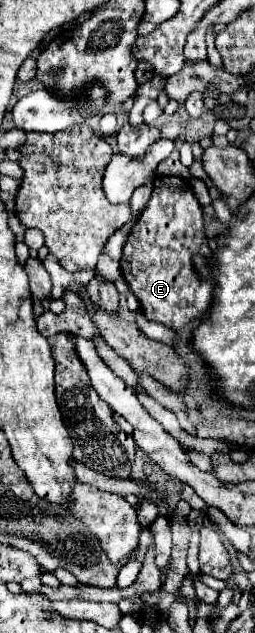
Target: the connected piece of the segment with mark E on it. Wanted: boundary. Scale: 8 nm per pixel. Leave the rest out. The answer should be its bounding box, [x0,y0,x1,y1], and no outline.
[120,176,214,330]

